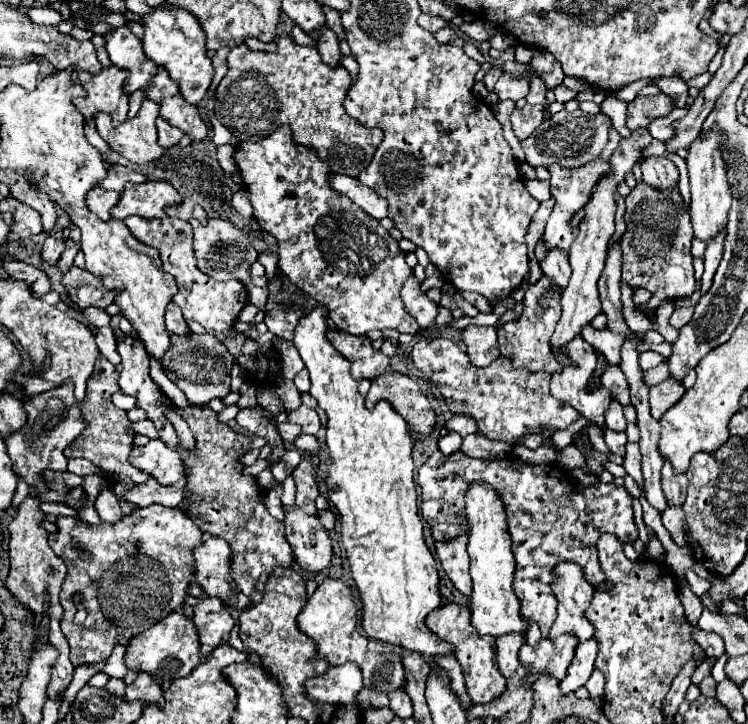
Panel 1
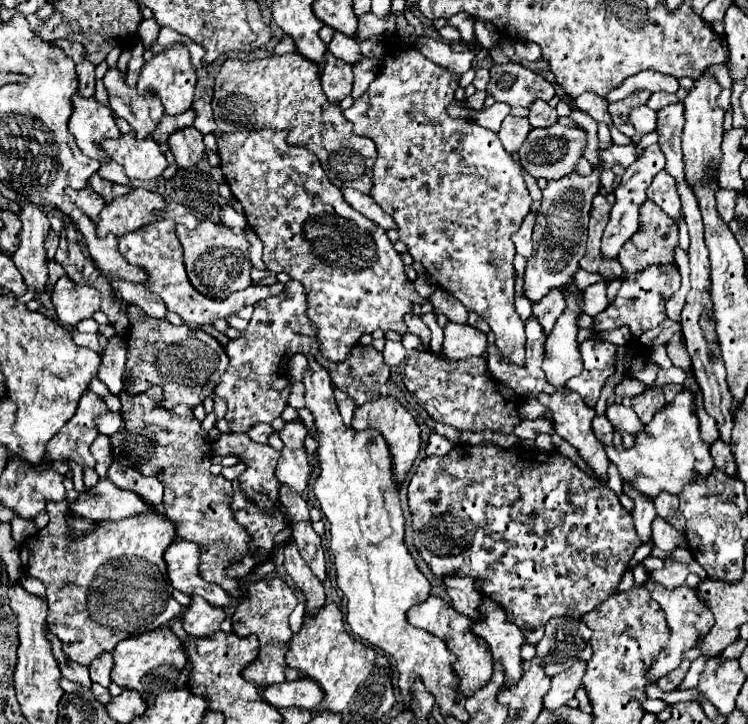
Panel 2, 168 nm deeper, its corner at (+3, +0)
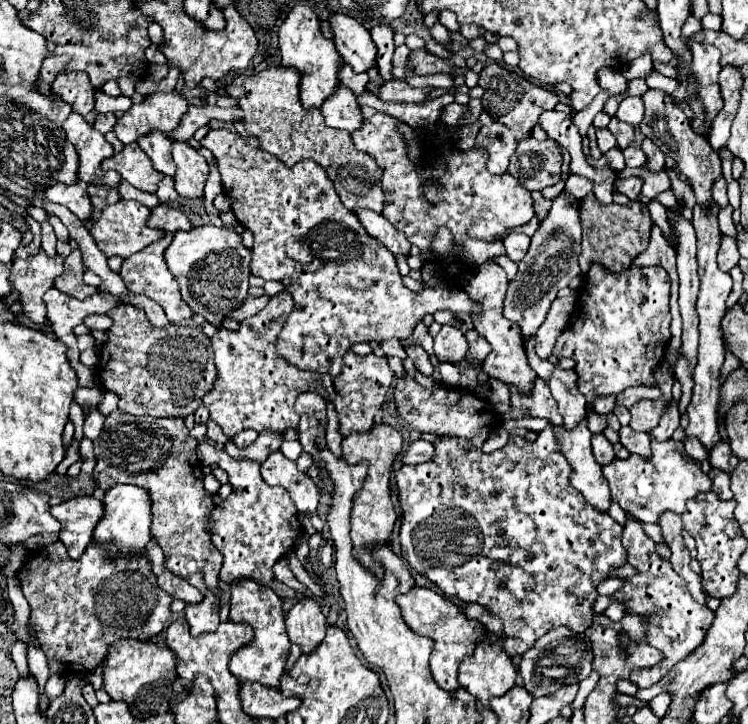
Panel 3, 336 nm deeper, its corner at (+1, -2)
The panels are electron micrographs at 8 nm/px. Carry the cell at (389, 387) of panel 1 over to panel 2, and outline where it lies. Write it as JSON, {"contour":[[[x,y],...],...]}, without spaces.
{"contour":[[[378,397],[376,401],[370,401],[370,403],[364,403],[362,407],[356,407],[354,411],[354,419],[352,419],[352,427],[362,431],[362,429],[368,429],[368,427],[376,427],[380,429],[380,433],[386,437],[388,445],[390,445],[390,451],[392,451],[392,457],[394,457],[394,477],[398,483],[404,481],[404,475],[410,471],[410,467],[414,465],[414,459],[418,457],[418,451],[420,451],[420,425],[418,425],[418,419],[416,415],[412,415],[398,399],[394,397]]]}

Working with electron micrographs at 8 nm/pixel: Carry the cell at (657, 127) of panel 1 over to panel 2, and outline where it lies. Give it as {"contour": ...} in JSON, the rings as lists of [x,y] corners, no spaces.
{"contour":[[[642,105],[630,113],[630,123],[636,127],[638,133],[652,133],[656,131],[656,111]]]}

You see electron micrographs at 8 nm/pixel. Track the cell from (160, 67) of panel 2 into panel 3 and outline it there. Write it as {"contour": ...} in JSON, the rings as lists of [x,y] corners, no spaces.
{"contour":[[[152,93],[144,103],[132,105],[130,111],[118,117],[112,131],[122,141],[122,145],[136,143],[138,137],[160,131],[168,139],[172,139],[172,131],[178,127],[184,111],[188,109],[188,101],[178,93]]]}

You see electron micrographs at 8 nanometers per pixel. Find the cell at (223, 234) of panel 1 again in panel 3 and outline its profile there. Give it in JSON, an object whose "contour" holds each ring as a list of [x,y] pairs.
{"contour":[[[214,225],[176,231],[170,247],[164,251],[164,259],[174,279],[178,279],[184,303],[216,327],[220,327],[222,319],[238,309],[248,295],[250,253],[242,245],[242,237],[234,231]]]}

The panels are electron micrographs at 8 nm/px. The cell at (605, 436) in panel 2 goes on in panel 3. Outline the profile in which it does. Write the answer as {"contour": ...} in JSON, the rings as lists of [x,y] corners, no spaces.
{"contour":[[[592,435],[592,453],[594,453],[594,459],[600,463],[600,465],[606,465],[614,459],[614,451],[612,451],[612,443],[602,435]]]}

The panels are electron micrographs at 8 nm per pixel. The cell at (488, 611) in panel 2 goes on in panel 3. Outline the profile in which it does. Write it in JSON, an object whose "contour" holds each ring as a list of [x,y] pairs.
{"contour":[[[506,637],[498,639],[496,643],[480,641],[474,649],[474,655],[466,657],[458,669],[460,687],[484,707],[492,697],[504,695],[516,685],[518,673],[512,665],[512,659],[502,649],[504,639]]]}

